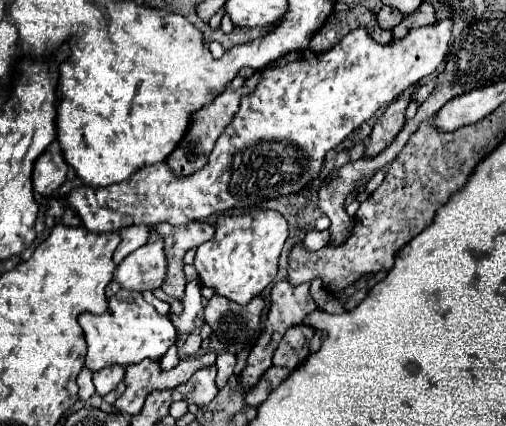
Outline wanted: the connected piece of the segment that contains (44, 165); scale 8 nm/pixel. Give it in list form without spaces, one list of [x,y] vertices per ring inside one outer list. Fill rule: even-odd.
[[[44,152],[32,172],[32,182],[34,182],[34,192],[40,196],[50,196],[54,190],[58,190],[68,174],[68,164],[64,162],[60,152]]]

